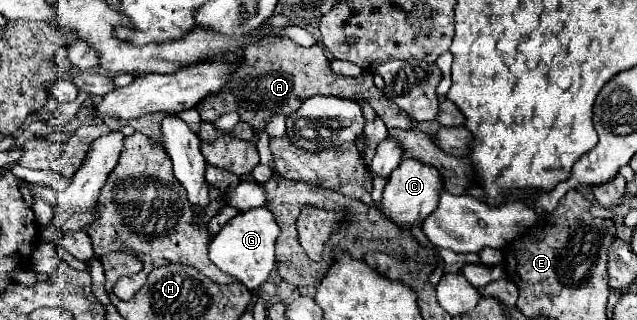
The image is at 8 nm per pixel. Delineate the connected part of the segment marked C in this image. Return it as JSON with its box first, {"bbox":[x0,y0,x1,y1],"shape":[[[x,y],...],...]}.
{"bbox":[378,159,442,231],"shape":[[[406,159],[398,165],[398,169],[394,169],[394,173],[390,173],[388,183],[384,187],[384,193],[382,193],[382,199],[378,203],[378,209],[382,215],[386,215],[386,219],[390,223],[394,223],[402,231],[406,231],[414,225],[418,225],[418,227],[422,225],[426,215],[430,215],[438,207],[440,193],[442,193],[440,173],[436,169],[420,163],[420,161]]]}

